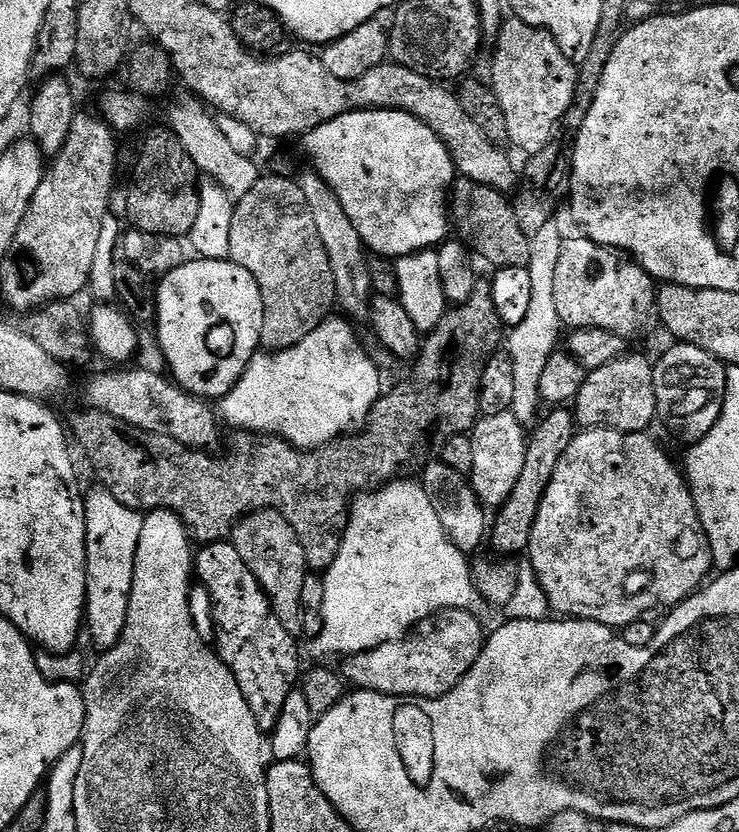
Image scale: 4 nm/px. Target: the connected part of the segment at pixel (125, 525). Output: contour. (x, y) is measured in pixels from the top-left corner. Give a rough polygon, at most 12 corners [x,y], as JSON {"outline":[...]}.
{"outline":[[87,489],[86,636],[126,630],[144,516]]}

